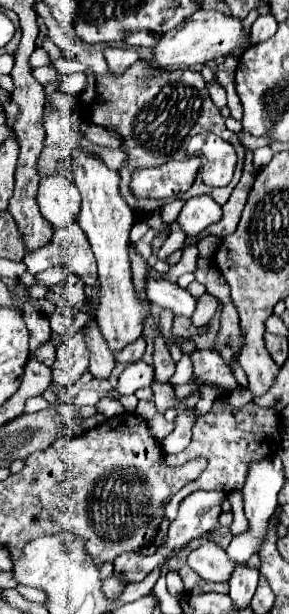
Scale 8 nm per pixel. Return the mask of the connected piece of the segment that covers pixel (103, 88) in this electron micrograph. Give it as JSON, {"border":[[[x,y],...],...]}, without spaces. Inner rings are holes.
{"border":[[[75,44],[67,50],[61,50],[61,54],[69,60],[87,64],[87,72],[85,72],[87,90],[85,90],[85,96],[83,96],[83,90],[79,94],[79,110],[85,116],[85,122],[119,134],[121,150],[127,156],[127,160],[125,160],[127,170],[161,166],[169,160],[183,160],[185,144],[189,142],[191,136],[195,136],[199,132],[213,132],[213,134],[221,136],[223,140],[233,142],[233,148],[237,152],[237,168],[235,168],[235,176],[233,176],[231,184],[225,188],[212,188],[212,192],[207,192],[209,186],[205,186],[197,178],[193,188],[183,194],[183,200],[207,194],[207,196],[213,196],[219,202],[219,206],[223,206],[229,200],[231,190],[235,188],[235,184],[239,182],[241,172],[243,172],[245,150],[239,144],[237,134],[227,130],[225,118],[221,116],[219,108],[215,108],[215,104],[211,102],[211,98],[205,90],[205,80],[199,72],[159,70],[151,78],[147,78],[147,66],[143,60],[139,60],[133,66],[129,66],[123,74],[111,74],[101,52],[89,52]],[[83,100],[85,100],[85,104],[83,104]]]}

